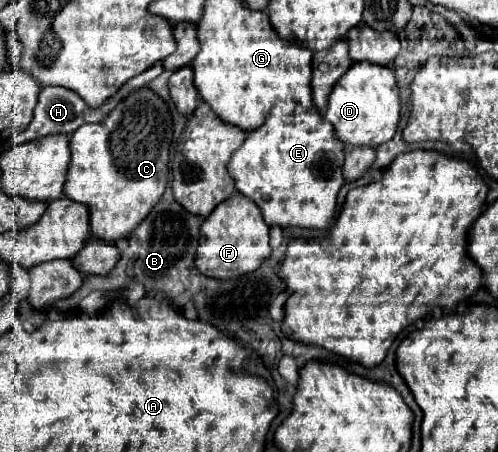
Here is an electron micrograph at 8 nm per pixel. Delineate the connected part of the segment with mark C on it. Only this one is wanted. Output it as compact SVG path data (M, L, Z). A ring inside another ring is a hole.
M149 88L131 92L99 124L89 124L73 132L69 140L71 162L63 194L75 202L87 204L91 232L103 242L129 238L143 222L143 216L161 200L169 180L169 146L173 120L165 102Z

